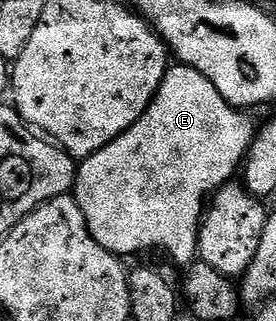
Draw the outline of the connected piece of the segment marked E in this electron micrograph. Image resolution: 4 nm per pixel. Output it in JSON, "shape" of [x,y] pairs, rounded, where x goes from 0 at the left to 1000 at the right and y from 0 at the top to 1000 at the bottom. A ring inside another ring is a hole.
{"shape":[[[652,199],[616,202],[612,215],[598,221],[569,296],[547,312],[540,333],[525,340],[525,358],[486,393],[460,399],[460,411],[446,411],[428,430],[402,436],[402,449],[388,449],[359,474],[344,474],[330,489],[304,495],[279,520],[279,564],[268,567],[257,601],[275,617],[301,673],[315,685],[315,710],[341,748],[362,766],[428,798],[496,791],[507,779],[601,779],[627,801],[634,826],[656,829],[652,835],[696,829],[717,801],[714,729],[728,717],[728,682],[750,651],[750,620],[819,576],[841,558],[830,551],[855,530],[862,539],[866,520],[899,483],[906,455],[917,452],[924,389],[917,393],[913,374],[888,355],[899,352],[877,349],[844,333],[822,312],[808,312],[808,299],[793,299],[793,287],[779,274],[779,262],[764,262],[764,249],[750,249],[750,237],[707,224],[707,212]]]}

